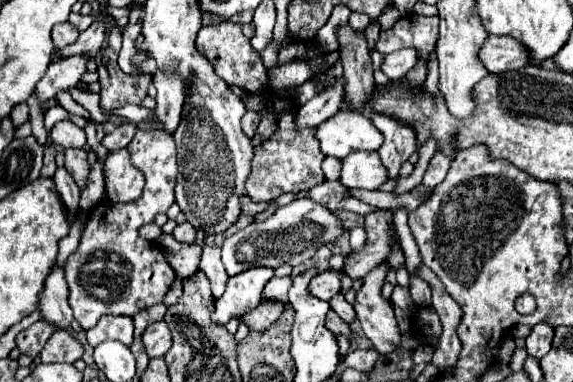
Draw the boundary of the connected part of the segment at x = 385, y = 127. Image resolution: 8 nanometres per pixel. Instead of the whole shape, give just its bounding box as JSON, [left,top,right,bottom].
[374,112,416,180]

